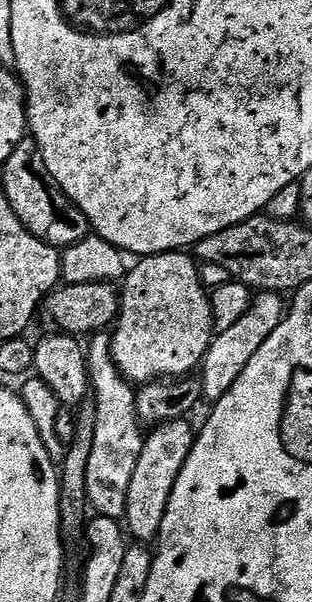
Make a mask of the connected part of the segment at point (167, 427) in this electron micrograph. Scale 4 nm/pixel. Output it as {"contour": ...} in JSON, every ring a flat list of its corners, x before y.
{"contour":[[186,418,164,420,146,433,141,458,137,458,137,470,133,470,133,482,129,482,125,528,132,541,151,542,158,537,161,518,165,518,173,486,181,474,181,466,185,466,185,458,193,450,196,435,196,429,191,429]]}

